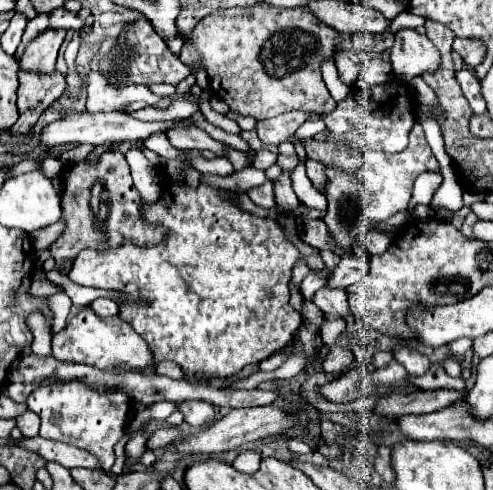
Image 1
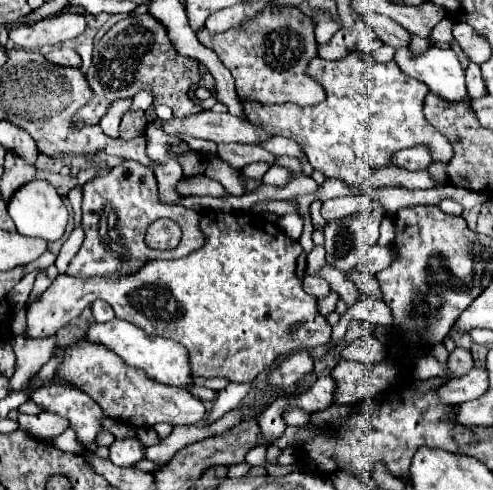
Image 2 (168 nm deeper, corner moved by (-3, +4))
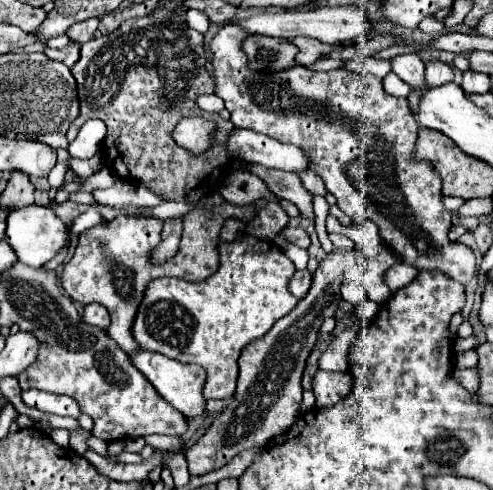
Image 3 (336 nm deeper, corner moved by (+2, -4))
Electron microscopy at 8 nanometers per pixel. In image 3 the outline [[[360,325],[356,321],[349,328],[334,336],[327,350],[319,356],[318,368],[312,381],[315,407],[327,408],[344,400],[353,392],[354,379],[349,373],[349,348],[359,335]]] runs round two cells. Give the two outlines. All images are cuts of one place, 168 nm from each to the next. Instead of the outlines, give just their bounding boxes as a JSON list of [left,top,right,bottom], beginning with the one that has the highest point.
[[318,321,360,372],[312,371,353,408]]

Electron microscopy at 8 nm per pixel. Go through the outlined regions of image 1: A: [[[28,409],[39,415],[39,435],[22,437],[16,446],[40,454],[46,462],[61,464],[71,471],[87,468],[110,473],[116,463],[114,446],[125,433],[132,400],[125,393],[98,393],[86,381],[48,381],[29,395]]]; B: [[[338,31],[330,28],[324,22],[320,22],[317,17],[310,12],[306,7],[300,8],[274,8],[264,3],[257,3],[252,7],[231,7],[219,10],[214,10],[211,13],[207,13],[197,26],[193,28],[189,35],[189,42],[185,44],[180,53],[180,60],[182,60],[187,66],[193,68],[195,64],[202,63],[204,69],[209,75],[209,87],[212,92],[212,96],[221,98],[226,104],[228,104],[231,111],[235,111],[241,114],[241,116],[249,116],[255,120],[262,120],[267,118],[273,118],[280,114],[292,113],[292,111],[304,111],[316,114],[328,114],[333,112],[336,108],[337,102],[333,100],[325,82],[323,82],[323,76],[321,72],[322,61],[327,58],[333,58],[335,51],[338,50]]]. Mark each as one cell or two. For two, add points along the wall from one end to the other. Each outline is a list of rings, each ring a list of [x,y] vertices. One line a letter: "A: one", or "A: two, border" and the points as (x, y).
A: two, border (37, 435), (64, 441), (70, 445), (85, 449), (96, 458), (103, 470)
B: one

